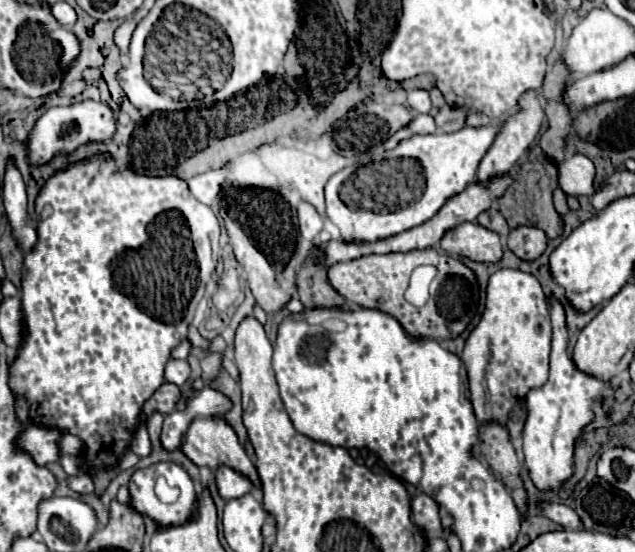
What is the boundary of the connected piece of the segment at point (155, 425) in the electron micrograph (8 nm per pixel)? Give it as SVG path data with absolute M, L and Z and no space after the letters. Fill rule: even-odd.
M155 411L155 413L149 417L149 425L147 425L153 449L159 449L159 447L161 447L161 441L159 441L159 435L161 435L161 423L163 423L163 415Z

